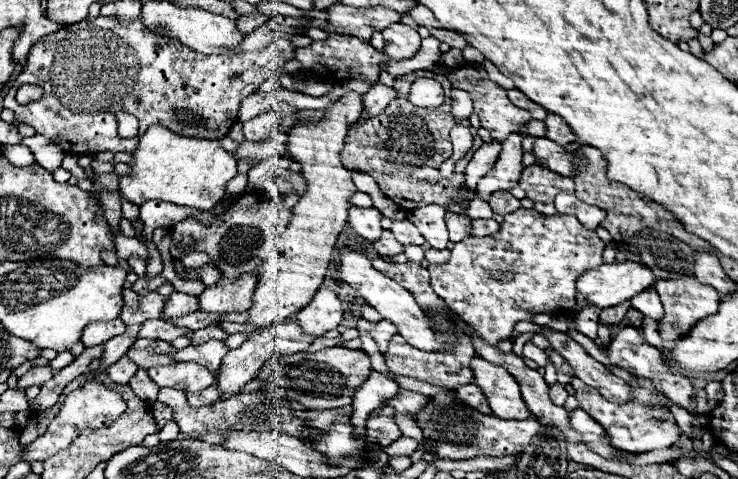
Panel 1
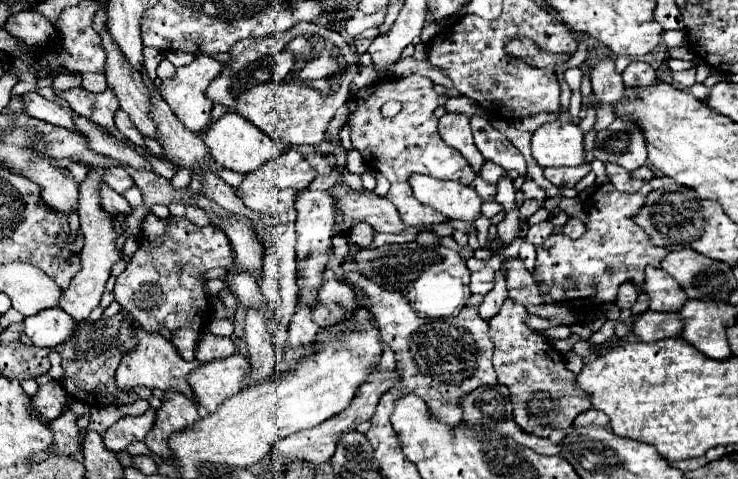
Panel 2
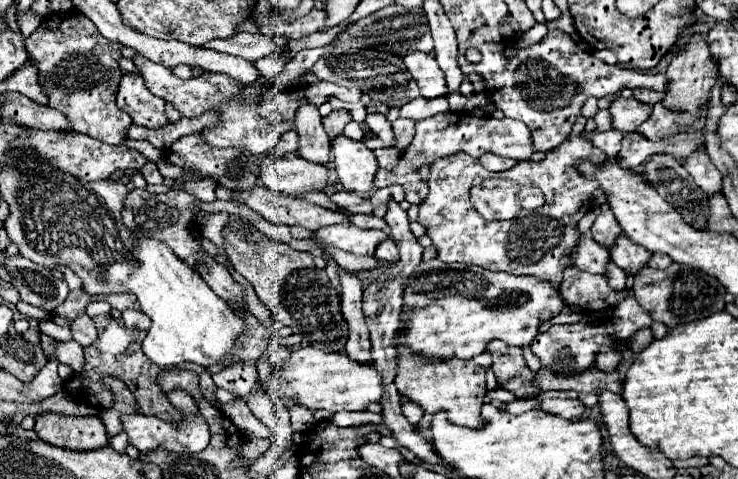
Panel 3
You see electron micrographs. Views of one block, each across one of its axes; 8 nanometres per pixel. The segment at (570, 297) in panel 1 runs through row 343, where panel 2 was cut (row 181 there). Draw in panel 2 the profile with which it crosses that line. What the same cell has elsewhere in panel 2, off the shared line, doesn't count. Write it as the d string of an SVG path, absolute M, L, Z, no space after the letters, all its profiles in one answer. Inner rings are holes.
M496 164L496 168L482 168L482 170L478 172L478 176L480 176L482 180L486 180L488 184L496 184L504 174L506 174L506 170L500 168L498 164Z

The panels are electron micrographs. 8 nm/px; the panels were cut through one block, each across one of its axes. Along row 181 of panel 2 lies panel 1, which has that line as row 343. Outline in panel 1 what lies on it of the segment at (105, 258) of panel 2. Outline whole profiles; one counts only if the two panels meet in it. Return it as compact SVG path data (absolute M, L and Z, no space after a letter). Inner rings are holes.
M120 318L112 320L112 322L92 322L84 328L84 334L82 334L82 342L84 346L98 346L98 344L104 344L106 340L122 334L126 330L124 322Z

